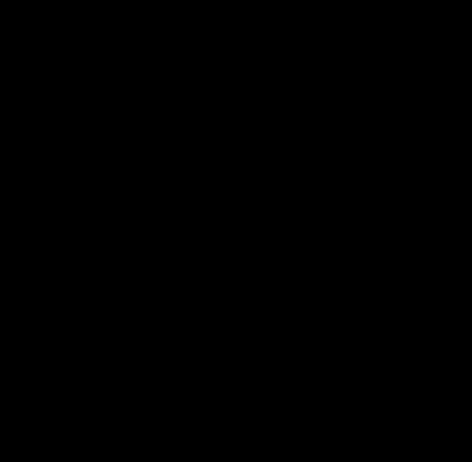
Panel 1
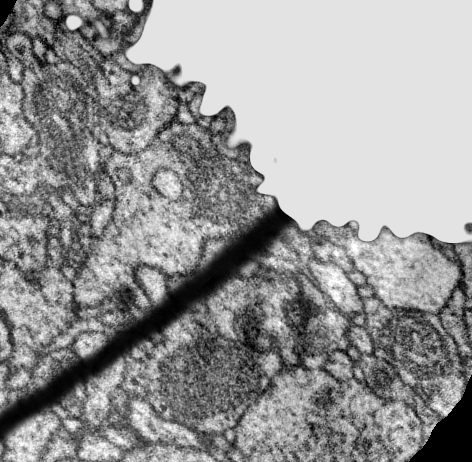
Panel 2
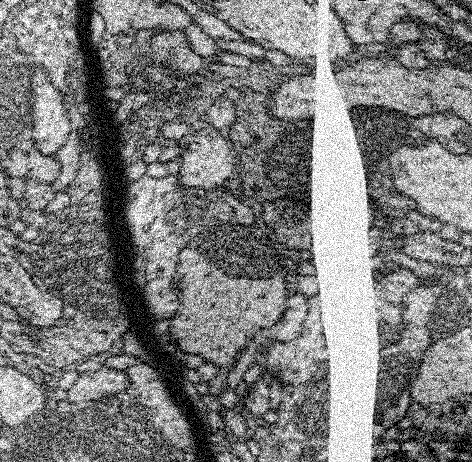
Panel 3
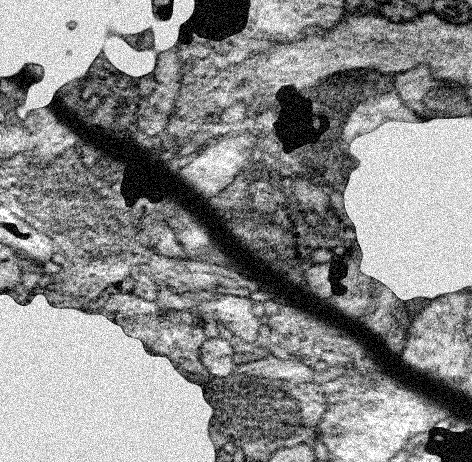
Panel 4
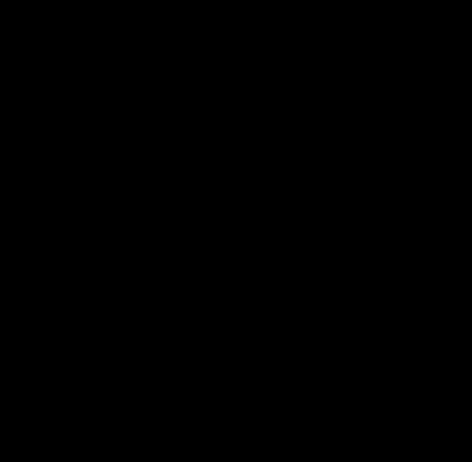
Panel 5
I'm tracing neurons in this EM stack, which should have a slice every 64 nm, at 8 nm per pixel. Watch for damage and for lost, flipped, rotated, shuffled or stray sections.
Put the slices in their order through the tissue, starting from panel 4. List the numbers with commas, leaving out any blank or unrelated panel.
4, 3, 2

